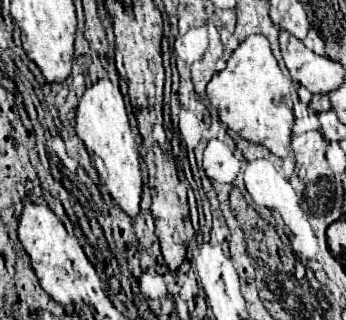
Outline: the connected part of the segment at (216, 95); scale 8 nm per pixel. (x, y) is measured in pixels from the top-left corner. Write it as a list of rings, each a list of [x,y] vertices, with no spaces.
[[[249,35],[227,61],[227,67],[213,75],[207,85],[207,97],[219,111],[219,119],[247,141],[265,145],[273,155],[287,157],[291,153],[293,101],[291,85],[283,77],[269,41],[263,35]]]

